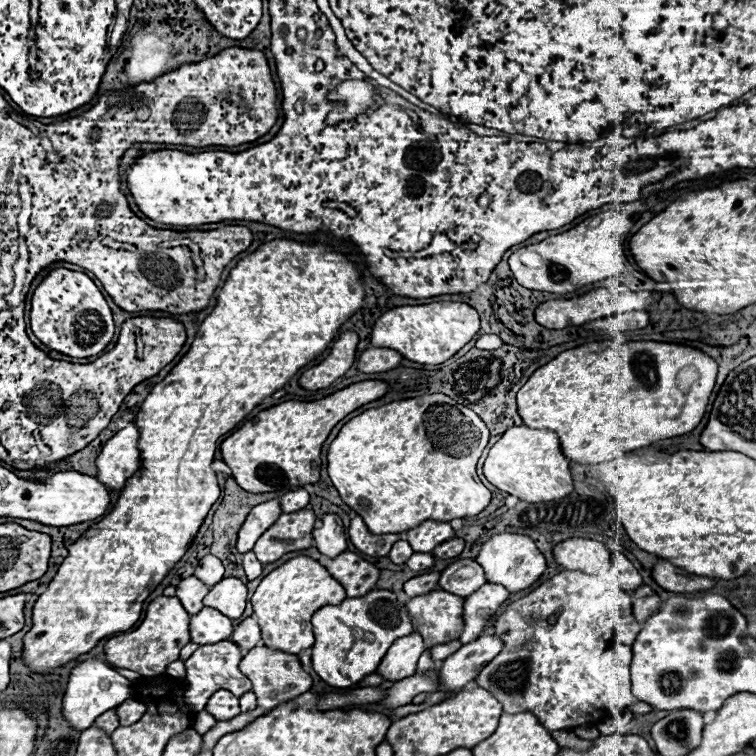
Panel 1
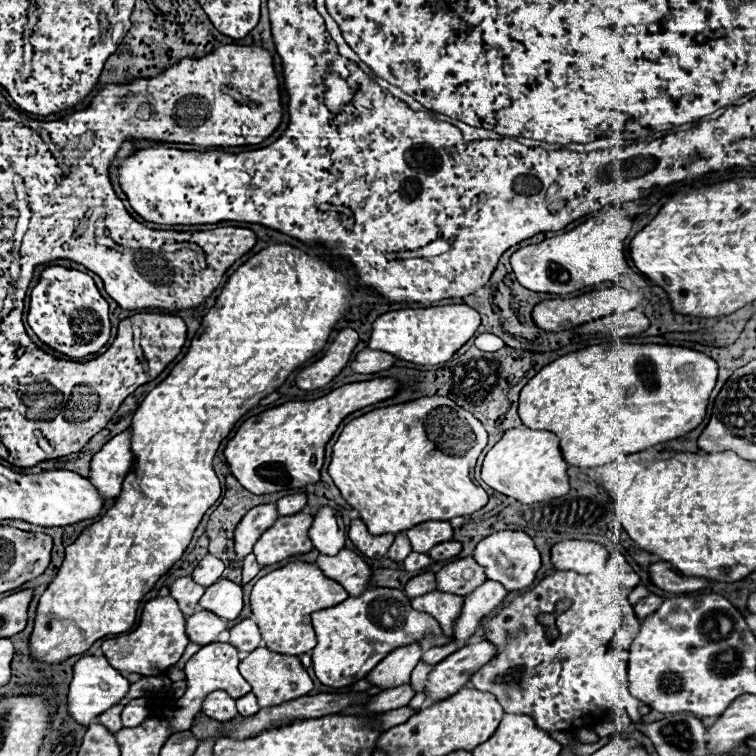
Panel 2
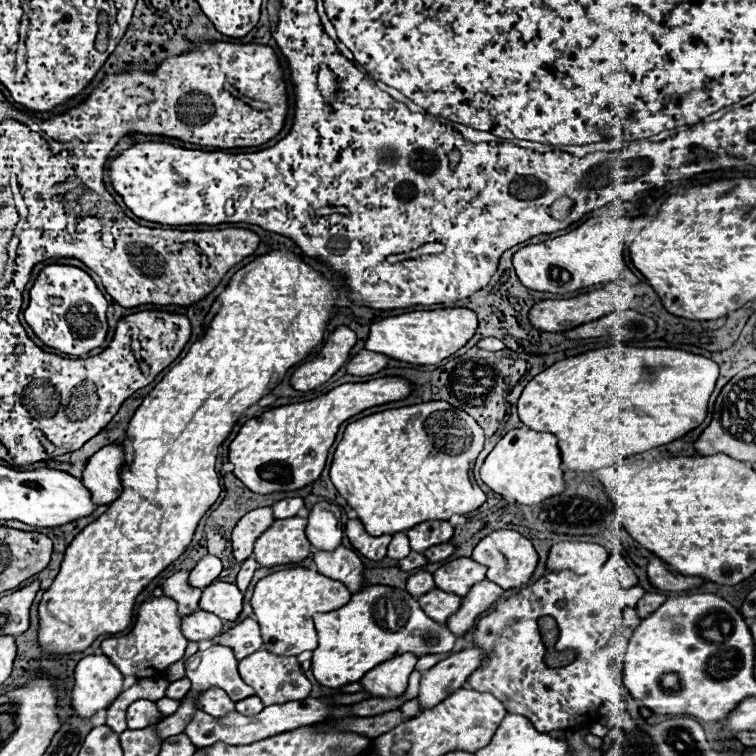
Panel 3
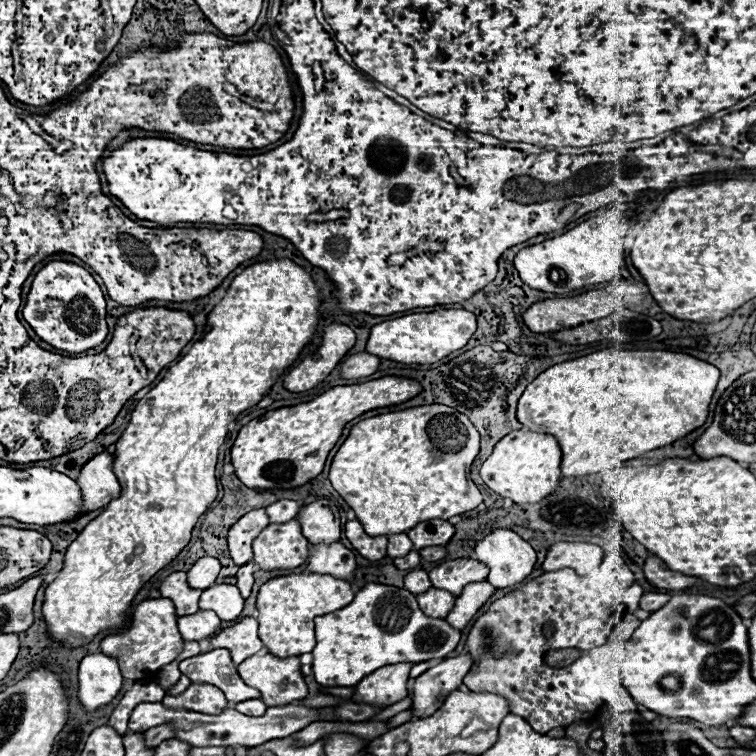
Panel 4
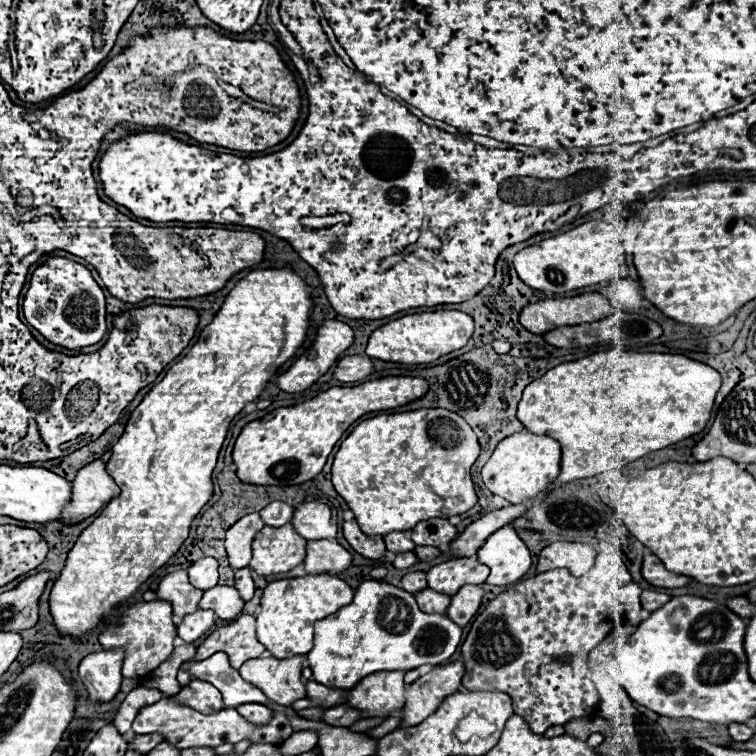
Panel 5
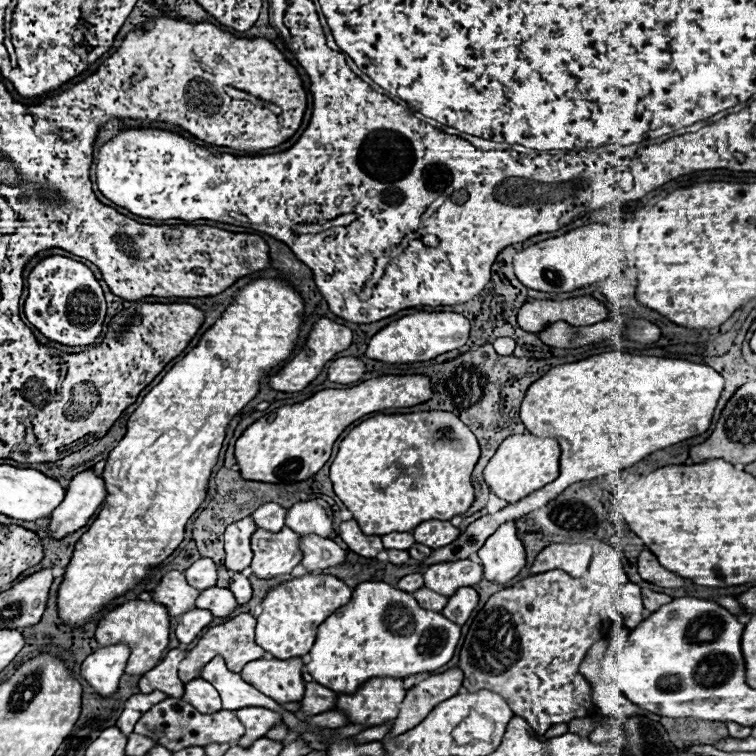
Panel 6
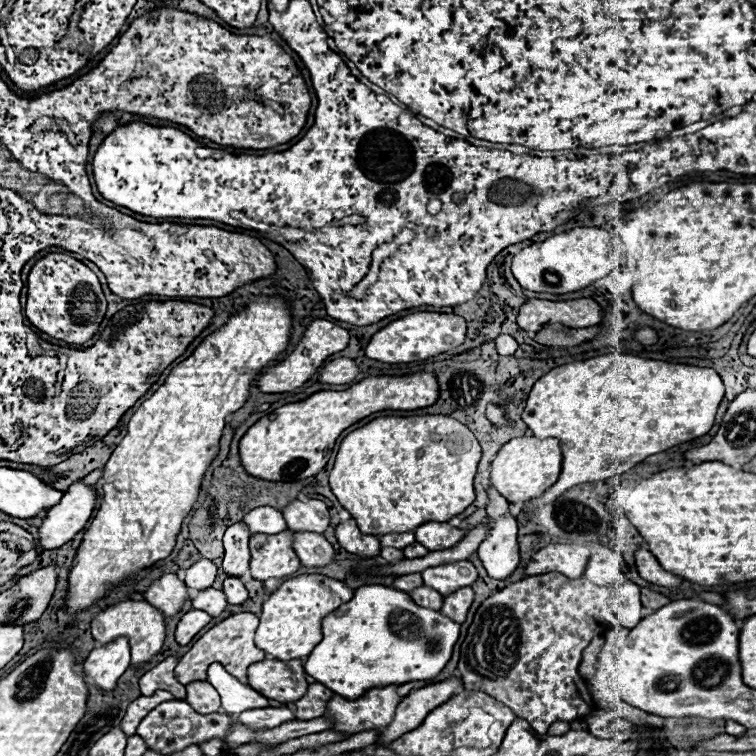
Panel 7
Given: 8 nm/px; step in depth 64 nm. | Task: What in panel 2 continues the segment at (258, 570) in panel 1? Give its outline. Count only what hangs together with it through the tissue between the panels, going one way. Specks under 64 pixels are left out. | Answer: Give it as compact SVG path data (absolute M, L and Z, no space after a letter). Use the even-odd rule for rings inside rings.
M248 554L248 556L244 558L244 566L242 566L242 584L250 582L250 580L260 572L260 568L262 568L262 566L256 562L254 554Z

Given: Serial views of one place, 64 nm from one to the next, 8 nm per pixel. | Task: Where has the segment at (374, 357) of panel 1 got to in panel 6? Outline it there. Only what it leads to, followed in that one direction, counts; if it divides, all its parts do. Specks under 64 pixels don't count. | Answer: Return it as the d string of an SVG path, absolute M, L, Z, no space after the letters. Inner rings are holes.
M354 356L338 358L328 368L328 380L330 382L338 382L338 384L356 382L364 374L366 374L366 364L360 358L354 358Z

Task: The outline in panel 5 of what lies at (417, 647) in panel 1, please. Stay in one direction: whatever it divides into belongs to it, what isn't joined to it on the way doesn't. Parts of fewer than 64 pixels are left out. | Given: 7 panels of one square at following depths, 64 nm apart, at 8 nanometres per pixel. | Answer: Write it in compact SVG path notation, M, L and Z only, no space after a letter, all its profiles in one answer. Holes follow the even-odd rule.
M404 670L374 672L348 692L348 704L360 706L364 718L392 716L404 704Z

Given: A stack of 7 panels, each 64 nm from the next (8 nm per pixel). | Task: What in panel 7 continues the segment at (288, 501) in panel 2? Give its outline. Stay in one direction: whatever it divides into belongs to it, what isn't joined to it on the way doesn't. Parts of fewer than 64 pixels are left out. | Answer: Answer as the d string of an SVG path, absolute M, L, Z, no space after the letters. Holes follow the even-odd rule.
M258 506L252 512L244 516L244 522L248 524L252 534L278 534L286 528L286 522L282 518L282 512L272 506Z

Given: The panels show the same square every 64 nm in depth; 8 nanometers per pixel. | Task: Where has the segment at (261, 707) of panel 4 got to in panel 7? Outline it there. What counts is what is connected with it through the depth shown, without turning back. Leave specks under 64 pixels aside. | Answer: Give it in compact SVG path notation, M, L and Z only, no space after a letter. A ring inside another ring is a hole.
M256 708L256 710L244 710L238 714L238 720L248 730L254 730L254 732L276 728L292 718L294 718L294 714L288 708Z

